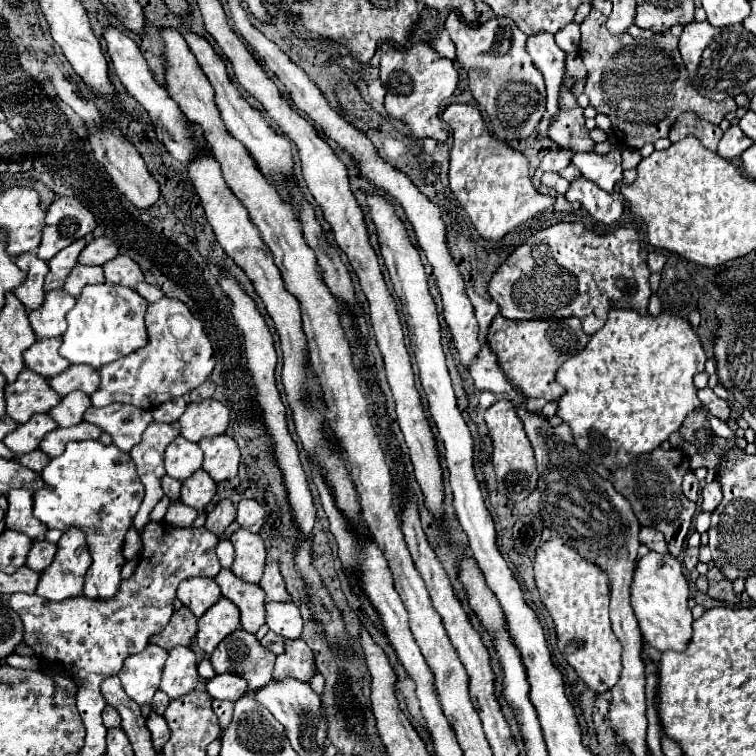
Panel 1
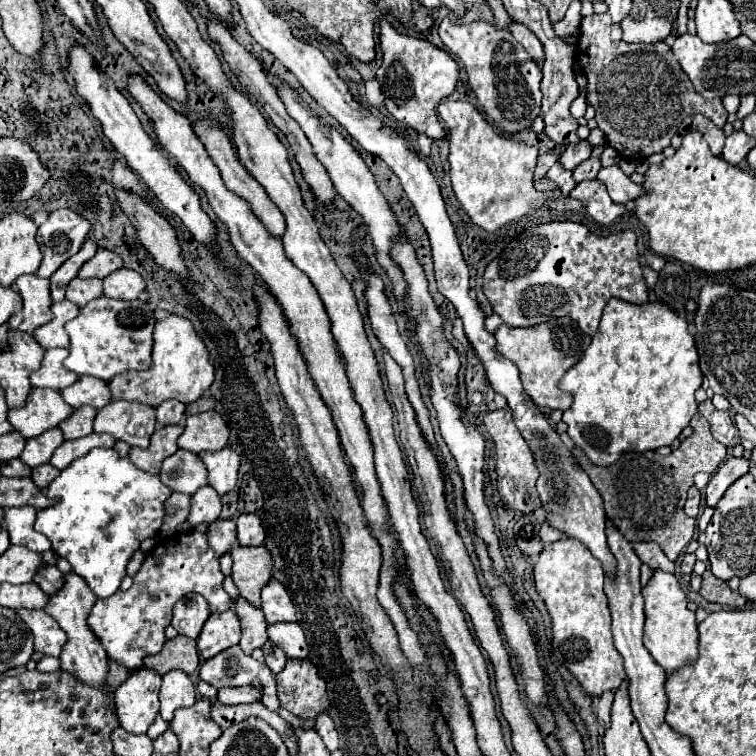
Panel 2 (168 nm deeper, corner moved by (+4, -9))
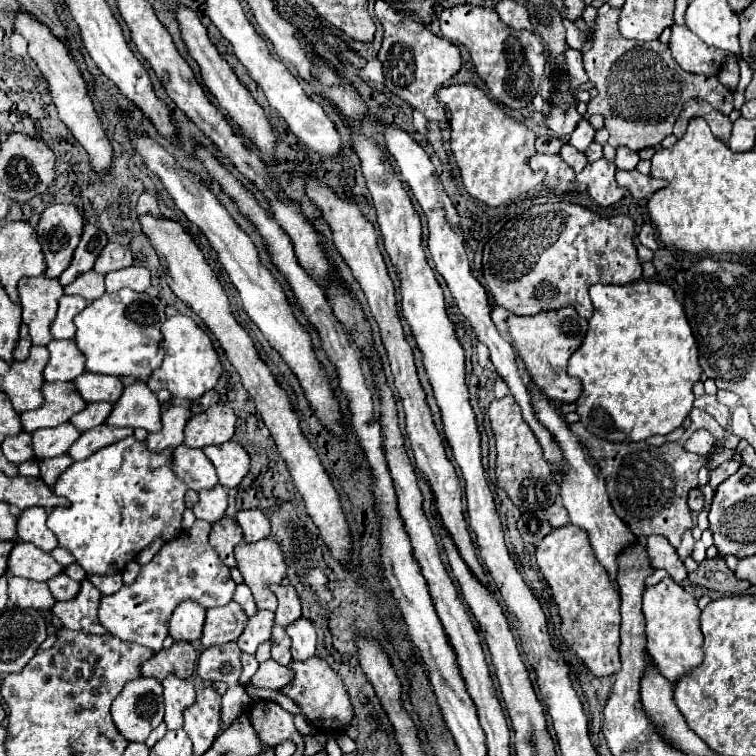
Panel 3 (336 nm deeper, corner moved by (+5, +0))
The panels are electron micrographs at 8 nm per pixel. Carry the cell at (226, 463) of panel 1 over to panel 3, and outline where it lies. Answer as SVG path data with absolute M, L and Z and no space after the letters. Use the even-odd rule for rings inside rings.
M226 441L224 445L214 445L214 447L202 449L202 451L206 453L206 457L216 467L220 485L226 487L226 489L236 487L250 469L248 453L236 441Z

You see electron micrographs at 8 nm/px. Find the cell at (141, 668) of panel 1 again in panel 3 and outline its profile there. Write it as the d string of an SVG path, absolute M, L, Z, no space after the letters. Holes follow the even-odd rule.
M138 677L124 685L112 701L112 719L128 741L144 741L162 723L162 685L154 677Z

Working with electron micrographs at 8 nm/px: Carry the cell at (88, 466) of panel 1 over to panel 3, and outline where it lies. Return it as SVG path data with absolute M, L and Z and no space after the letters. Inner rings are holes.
M124 437L124 441L116 441L108 447L102 447L88 459L72 463L54 485L54 493L64 495L70 505L56 507L48 513L48 529L56 535L58 547L70 551L76 563L88 575L114 575L122 573L124 565L136 559L136 555L156 537L164 537L166 541L174 539L182 531L180 519L184 511L184 493L188 487L172 473L170 461L172 449L164 453L152 453L146 449L144 441Z

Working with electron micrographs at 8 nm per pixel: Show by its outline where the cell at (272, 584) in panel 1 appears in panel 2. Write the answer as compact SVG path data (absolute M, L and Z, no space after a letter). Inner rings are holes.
M271 580L263 592L263 614L267 618L267 624L277 624L277 622L295 622L295 606L289 598L289 592L285 586L281 586L277 580Z

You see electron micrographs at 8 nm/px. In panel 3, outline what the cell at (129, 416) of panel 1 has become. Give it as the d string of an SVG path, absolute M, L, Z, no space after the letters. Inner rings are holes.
M142 381L128 385L120 399L114 403L106 425L114 427L142 427L148 433L154 433L162 427L160 423L160 403L156 393L148 389Z

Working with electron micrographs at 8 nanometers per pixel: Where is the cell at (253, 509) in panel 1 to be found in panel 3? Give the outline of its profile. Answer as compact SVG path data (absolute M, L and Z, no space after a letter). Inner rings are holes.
M244 509L236 513L236 521L244 531L246 543L256 543L270 535L270 521L260 509Z

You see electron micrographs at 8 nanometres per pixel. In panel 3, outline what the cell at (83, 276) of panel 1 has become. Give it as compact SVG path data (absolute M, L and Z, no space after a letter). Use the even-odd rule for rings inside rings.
M86 271L78 275L70 285L64 287L64 293L68 295L82 295L88 301L94 301L104 293L104 275L96 271Z

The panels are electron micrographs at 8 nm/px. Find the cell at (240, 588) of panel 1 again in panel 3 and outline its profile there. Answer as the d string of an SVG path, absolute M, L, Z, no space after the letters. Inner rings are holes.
M260 609L256 615L248 617L248 625L238 639L238 645L244 653L256 653L258 645L270 639L270 629L274 625L274 613Z

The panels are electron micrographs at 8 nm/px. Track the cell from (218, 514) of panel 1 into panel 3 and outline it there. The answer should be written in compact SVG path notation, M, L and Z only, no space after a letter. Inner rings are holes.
M222 517L220 521L212 523L212 531L210 531L210 545L214 547L214 551L220 555L220 559L228 565L234 567L234 547L242 541L242 529L236 523L236 519L232 517Z

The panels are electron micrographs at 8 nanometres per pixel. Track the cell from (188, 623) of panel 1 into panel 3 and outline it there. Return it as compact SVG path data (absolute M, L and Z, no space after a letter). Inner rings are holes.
M174 641L170 649L162 649L154 653L148 661L142 665L142 675L144 677L156 677L162 681L168 673L176 673L182 679L188 679L194 671L198 653L192 643L188 641Z

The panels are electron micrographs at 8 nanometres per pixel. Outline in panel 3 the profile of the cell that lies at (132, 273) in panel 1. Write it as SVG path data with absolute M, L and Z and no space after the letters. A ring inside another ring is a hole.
M130 265L126 269L106 273L106 291L108 293L116 293L124 287L130 287L132 291L146 291L150 287L150 271L146 267Z

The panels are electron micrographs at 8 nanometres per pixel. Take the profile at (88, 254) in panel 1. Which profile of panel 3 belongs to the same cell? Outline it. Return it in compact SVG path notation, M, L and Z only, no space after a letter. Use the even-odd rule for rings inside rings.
M108 243L100 251L100 255L98 255L98 259L94 263L94 271L106 275L108 271L116 271L116 269L128 267L132 263L134 263L134 257L132 257L132 253L130 253L128 247L120 245L120 243Z

